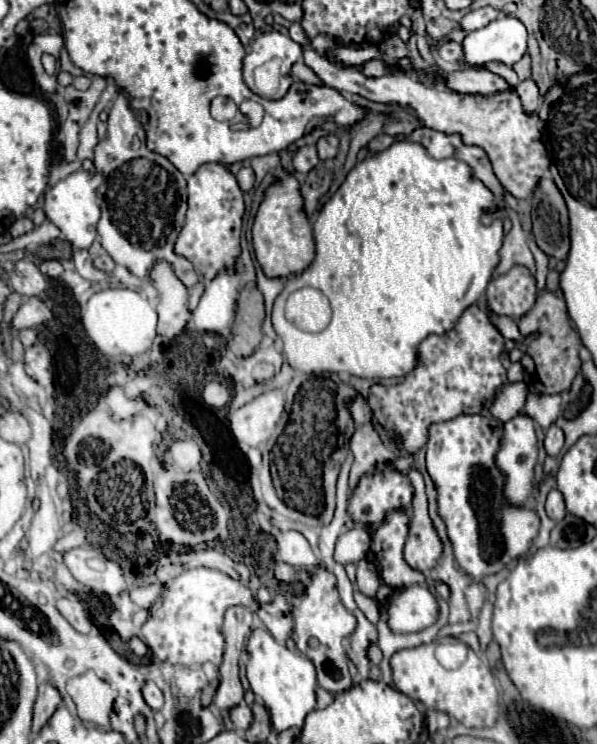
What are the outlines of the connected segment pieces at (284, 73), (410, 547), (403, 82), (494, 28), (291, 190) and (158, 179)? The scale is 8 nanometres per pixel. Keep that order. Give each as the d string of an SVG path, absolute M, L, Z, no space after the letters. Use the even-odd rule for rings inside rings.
M265 32L257 34L251 42L251 52L247 52L243 60L243 78L245 84L263 98L283 98L289 90L293 78L291 78L291 64L301 56L301 46L293 42L287 34L279 32ZM263 66L277 66L277 86L273 92L267 92L265 86L259 86L255 72Z
M412 467L407 477L413 486L413 504L411 504L409 536L405 542L403 558L411 568L427 570L441 556L441 540L439 540L439 536L431 524L431 518L427 514L427 496L425 496L423 476Z
M305 48L305 64L331 88L343 94L359 94L367 100L387 104L387 106L407 106L419 122L427 128L441 130L447 134L461 134L465 144L475 144L483 148L493 164L493 172L499 182L515 198L531 198L539 180L549 170L549 156L541 138L541 126L537 114L525 114L521 100L515 90L495 92L491 96L481 94L459 94L453 90L437 90L437 86L425 86L409 74L385 74L381 78L367 78L359 68L345 68L329 62L323 52Z
M501 16L485 28L469 32L463 40L463 50L467 66L481 68L487 62L511 66L527 52L527 30L521 20Z
M283 172L279 176L279 184L273 184L267 190L265 200L257 210L253 224L253 248L255 258L267 278L289 278L293 274L299 274L315 258L313 230L303 210L299 184L289 172Z
M119 92L119 96L117 96L117 100L113 102L113 106L111 106L111 110L109 110L109 120L107 120L107 136L105 136L105 140L101 140L101 142L97 142L95 144L95 148L93 148L93 172L99 172L99 174L103 174L103 184L97 188L97 204L99 204L99 208L101 208L101 220L99 220L99 224L97 224L97 232L99 232L99 236L101 236L101 244L103 244L103 248L107 250L107 254L117 262L117 264L121 264L121 266L125 266L127 270L131 270L135 276L139 276L139 278L147 278L147 274L149 274L149 268L153 266L153 262L157 262L157 260L167 260L167 262L171 262L171 266L173 266L173 270L175 270L175 274L177 274L177 278L187 286L187 288L191 288L195 282L197 282L197 274L195 274L195 270L193 270L193 266L191 266L191 262L187 260L187 258L181 258L179 254L175 254L175 250L173 250L173 246L175 246L175 240L177 240L177 236L179 236L179 232L181 232L181 228L183 228L183 222L185 222L185 210L187 210L187 180L185 180L185 176L165 158L165 156L161 156L161 154L155 154L155 152L151 152L151 150L147 150L145 148L145 144L139 148L139 150L133 150L129 144L131 144L131 138L137 134L137 136L141 136L141 140L143 140L143 136L145 136L145 132L143 132L143 128L141 128L141 124L137 122L137 112L129 106L129 98L125 96L125 92ZM135 158L147 158L147 160L151 160L151 162L155 162L155 164L145 164L145 168L123 168L125 164L129 164L131 160L135 160Z

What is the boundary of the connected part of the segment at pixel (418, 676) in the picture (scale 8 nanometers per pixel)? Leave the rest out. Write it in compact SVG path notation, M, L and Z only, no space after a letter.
M433 642L421 644L415 648L395 652L391 656L391 670L393 670L393 686L399 692L407 694L409 698L425 704L425 708L447 712L449 718L455 718L467 728L485 728L497 722L501 710L501 692L495 676L473 650L469 652L469 660L465 660L457 670L447 670L435 658Z

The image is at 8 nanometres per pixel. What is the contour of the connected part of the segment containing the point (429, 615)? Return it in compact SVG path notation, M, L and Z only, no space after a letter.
M421 584L395 588L383 604L387 614L387 626L395 634L421 632L437 622L439 602L437 596Z

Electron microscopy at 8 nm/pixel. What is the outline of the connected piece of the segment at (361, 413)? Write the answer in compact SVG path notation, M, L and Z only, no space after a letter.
M359 396L357 400L353 400L349 404L349 410L351 410L351 416L353 416L353 420L355 420L357 426L365 424L365 422L371 422L371 410L369 410L369 406L367 406L367 402L365 402L363 396Z

